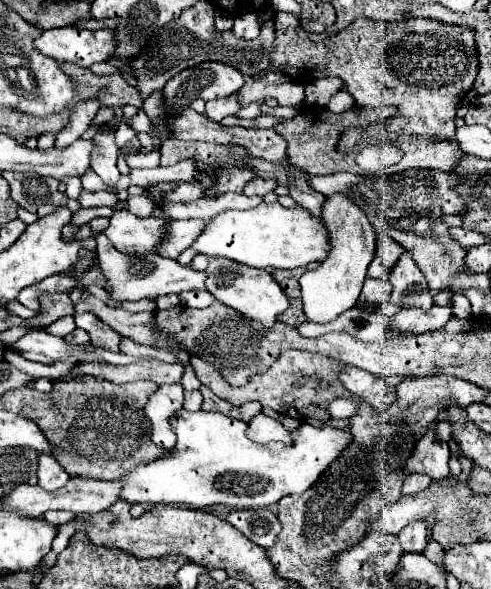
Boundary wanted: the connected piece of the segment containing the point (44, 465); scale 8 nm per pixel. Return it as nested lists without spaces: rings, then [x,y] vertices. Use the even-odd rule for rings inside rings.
[[[48,454],[38,456],[38,472],[36,472],[36,476],[38,476],[38,484],[46,492],[56,492],[64,484],[68,484],[68,480],[70,480],[66,470]]]

